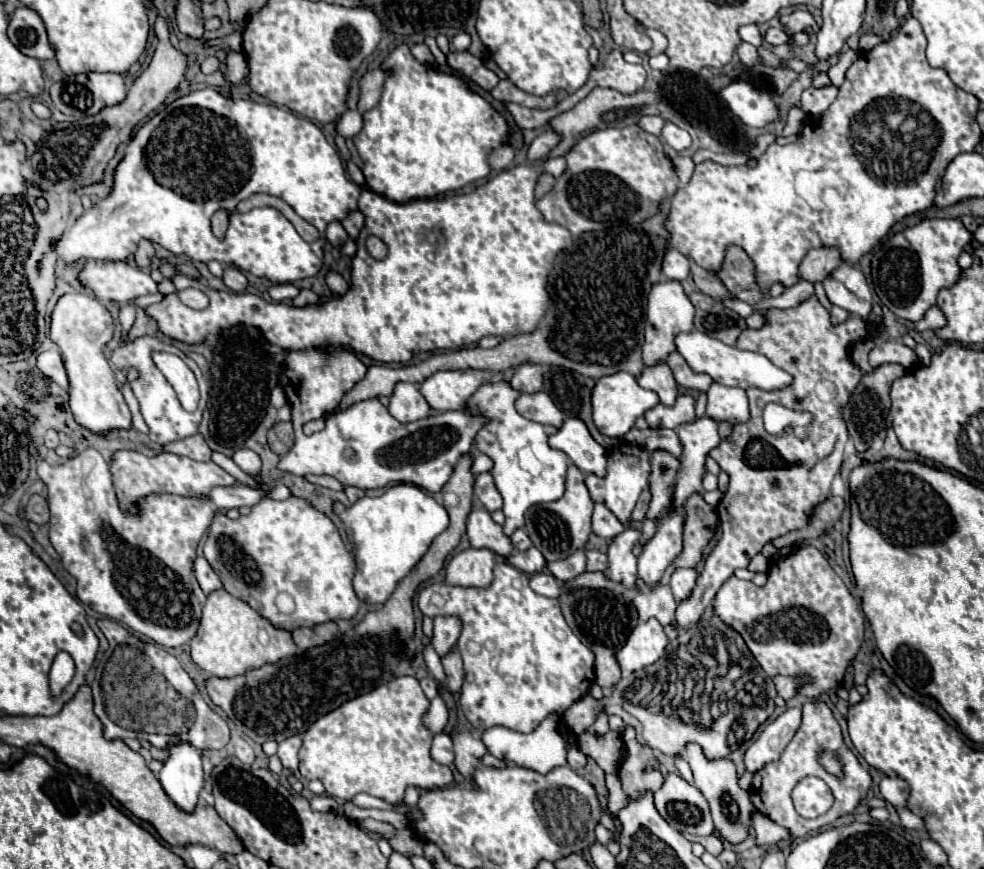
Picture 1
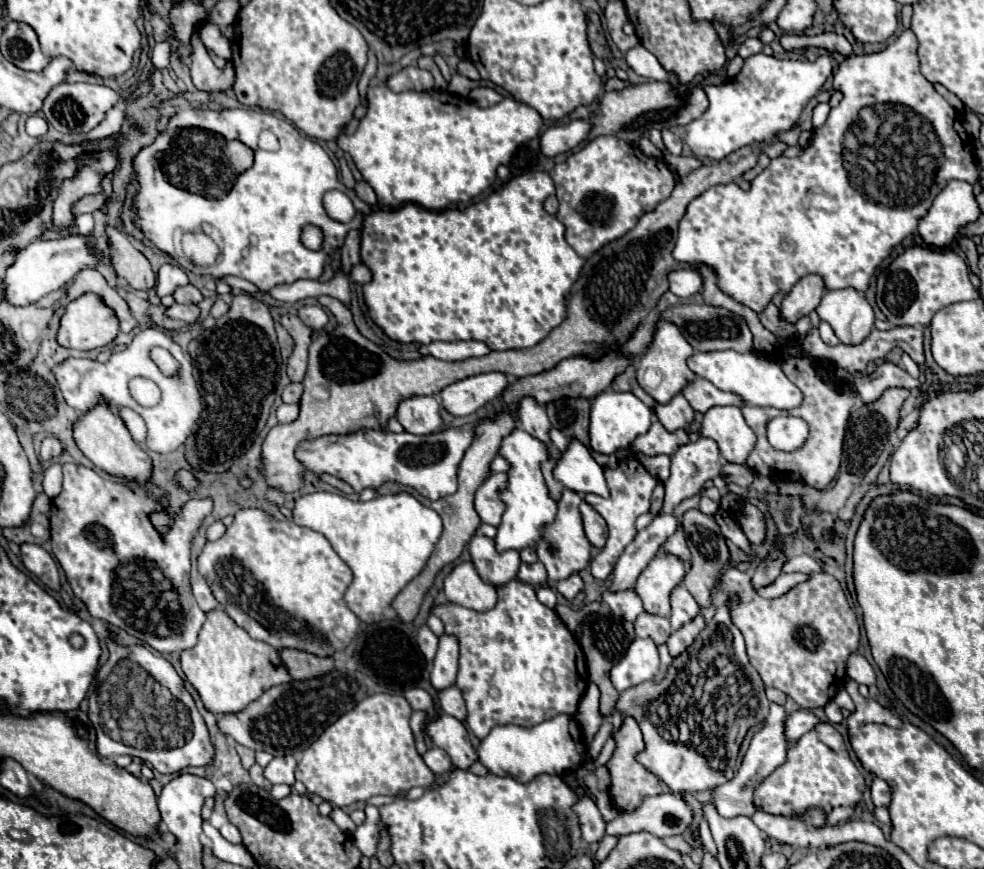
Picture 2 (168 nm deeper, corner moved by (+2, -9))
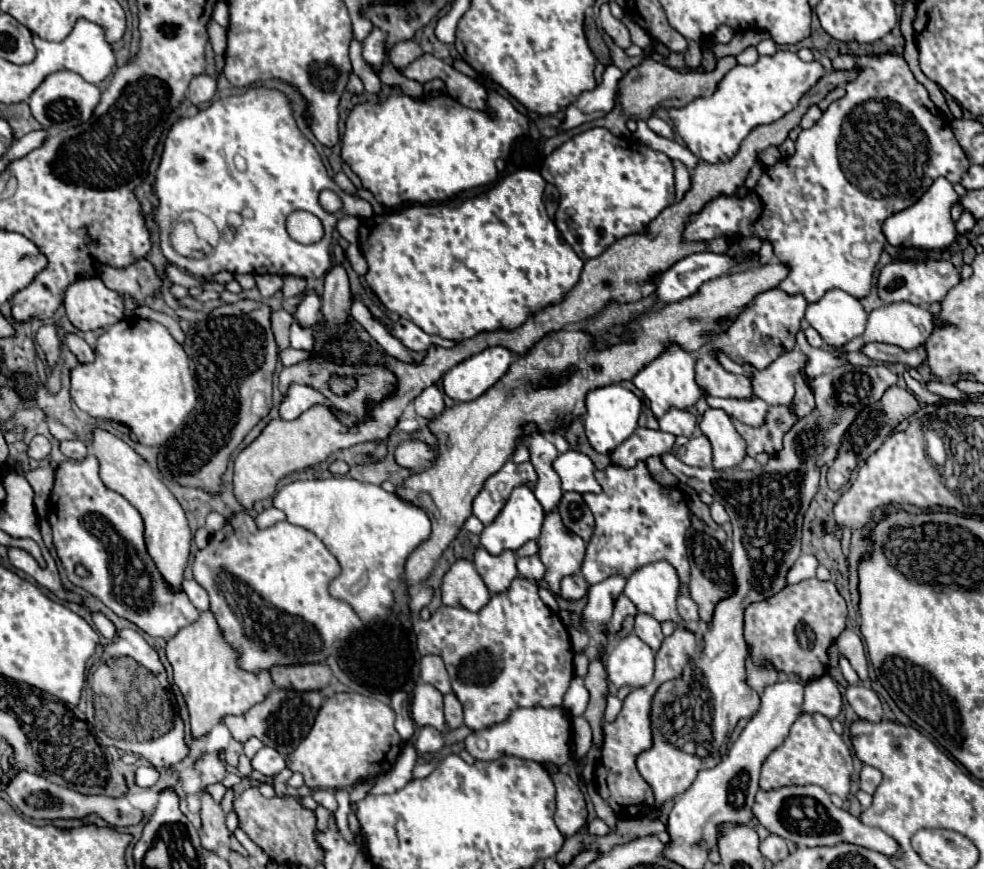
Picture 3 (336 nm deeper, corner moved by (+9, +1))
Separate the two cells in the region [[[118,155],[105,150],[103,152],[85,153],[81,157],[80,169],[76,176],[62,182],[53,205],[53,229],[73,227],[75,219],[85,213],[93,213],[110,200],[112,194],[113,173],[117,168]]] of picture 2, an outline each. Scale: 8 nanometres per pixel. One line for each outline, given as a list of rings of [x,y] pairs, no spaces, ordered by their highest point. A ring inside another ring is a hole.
[[[109,150],[82,155],[76,176],[64,180],[57,193],[53,205],[53,229],[73,227],[75,219],[71,214],[72,204],[86,195],[100,192],[103,175],[113,174],[117,161],[117,153]]]
[[[112,174],[103,175],[102,182],[100,183],[100,192],[79,198],[77,202],[72,204],[71,214],[73,214],[74,219],[77,219],[79,215],[93,213],[95,210],[98,210],[98,208],[101,209],[101,206],[105,205],[105,203],[110,200],[113,190],[112,178]]]

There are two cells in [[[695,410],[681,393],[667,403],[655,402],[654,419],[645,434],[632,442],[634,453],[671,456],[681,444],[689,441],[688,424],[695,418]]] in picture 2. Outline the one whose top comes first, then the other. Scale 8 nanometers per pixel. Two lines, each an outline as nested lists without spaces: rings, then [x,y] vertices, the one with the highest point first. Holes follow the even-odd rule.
[[[681,393],[673,396],[667,403],[655,402],[653,407],[654,418],[670,432],[679,428],[687,429],[688,424],[695,418],[694,413],[695,410]]]
[[[657,418],[645,434],[641,434],[632,442],[631,450],[634,453],[643,452],[648,455],[671,456],[681,444],[689,441],[689,432],[685,428],[679,428],[674,432],[666,430]]]

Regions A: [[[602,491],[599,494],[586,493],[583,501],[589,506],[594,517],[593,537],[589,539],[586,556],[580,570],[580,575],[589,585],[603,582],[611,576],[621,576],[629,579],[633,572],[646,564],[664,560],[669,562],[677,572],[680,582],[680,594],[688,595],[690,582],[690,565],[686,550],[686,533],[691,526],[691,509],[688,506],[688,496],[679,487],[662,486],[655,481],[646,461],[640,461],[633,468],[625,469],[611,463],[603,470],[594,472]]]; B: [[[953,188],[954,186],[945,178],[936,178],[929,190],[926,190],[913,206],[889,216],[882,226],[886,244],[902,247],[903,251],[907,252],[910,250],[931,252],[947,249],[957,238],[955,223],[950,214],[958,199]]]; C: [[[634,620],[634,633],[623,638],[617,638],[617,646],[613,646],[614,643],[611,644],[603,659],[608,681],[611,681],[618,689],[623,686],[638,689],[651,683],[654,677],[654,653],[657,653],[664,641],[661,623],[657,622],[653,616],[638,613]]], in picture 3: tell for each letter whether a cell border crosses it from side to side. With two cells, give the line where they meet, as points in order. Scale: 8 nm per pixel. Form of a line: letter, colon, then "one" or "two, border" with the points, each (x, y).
A: one
B: one
C: two, border (634, 633), (650, 647), (653, 653)

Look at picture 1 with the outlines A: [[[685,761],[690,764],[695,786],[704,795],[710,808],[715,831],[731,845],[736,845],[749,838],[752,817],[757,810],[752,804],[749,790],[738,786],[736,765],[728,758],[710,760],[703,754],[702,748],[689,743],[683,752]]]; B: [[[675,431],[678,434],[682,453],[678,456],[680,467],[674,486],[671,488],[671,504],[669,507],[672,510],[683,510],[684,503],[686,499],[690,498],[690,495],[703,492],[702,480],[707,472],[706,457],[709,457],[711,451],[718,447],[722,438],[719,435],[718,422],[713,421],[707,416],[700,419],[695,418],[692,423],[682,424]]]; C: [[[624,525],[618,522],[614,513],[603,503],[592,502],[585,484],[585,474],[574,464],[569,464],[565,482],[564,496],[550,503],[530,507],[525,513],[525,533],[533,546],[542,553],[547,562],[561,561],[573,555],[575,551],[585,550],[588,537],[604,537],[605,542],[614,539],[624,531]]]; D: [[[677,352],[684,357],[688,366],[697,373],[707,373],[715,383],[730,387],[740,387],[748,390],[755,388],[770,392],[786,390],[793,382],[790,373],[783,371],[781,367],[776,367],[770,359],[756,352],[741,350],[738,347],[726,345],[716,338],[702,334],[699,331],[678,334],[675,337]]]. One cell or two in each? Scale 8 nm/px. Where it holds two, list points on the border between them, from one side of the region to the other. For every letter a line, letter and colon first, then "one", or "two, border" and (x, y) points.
A: one
B: one
C: two, border (594, 504), (590, 516), (590, 528), (593, 534)
D: one

